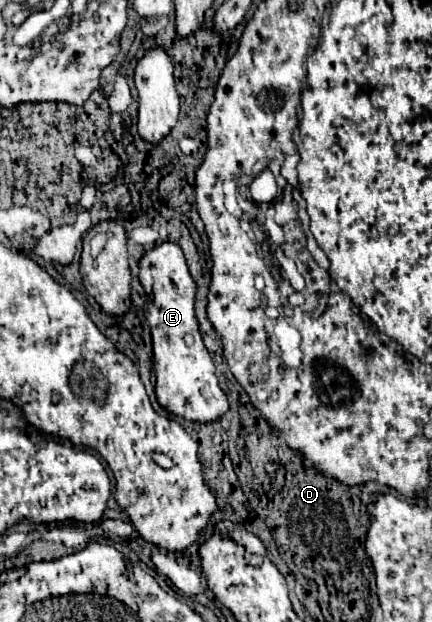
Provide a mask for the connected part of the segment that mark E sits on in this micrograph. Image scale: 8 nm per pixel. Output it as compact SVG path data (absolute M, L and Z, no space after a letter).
M160 243L142 255L138 267L140 283L148 295L146 319L152 329L158 403L170 413L190 421L216 421L228 411L228 399L218 387L214 363L198 331L198 321L194 317L196 283L188 271L182 249L176 243Z

